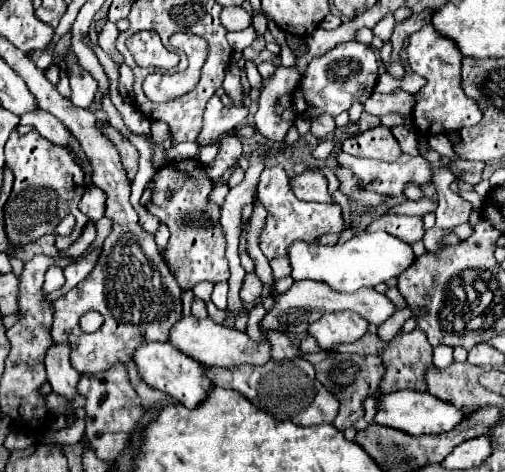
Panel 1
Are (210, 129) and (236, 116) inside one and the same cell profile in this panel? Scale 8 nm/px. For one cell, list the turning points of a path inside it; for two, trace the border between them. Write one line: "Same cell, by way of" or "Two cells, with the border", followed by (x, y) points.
Same cell, by way of (222, 124)

